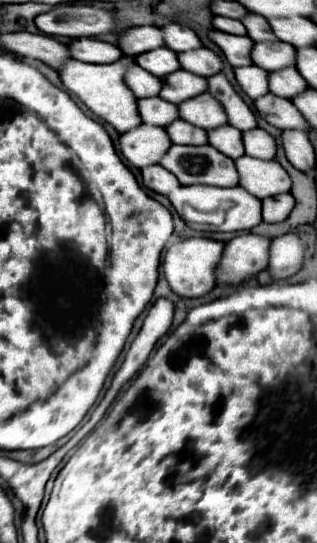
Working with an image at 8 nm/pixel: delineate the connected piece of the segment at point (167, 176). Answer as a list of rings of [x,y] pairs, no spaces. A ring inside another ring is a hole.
[[[149,165],[149,167],[141,169],[141,177],[143,177],[145,187],[149,187],[151,191],[161,193],[161,195],[169,195],[175,187],[179,187],[177,177],[173,177],[173,173],[169,173],[161,165]]]

